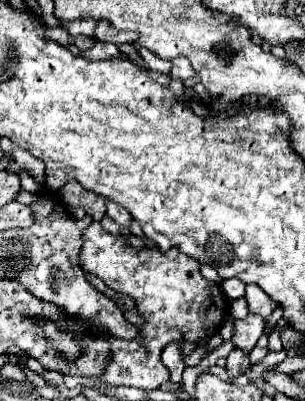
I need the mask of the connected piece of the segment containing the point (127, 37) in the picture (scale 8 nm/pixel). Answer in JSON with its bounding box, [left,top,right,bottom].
[93,21,139,45]

